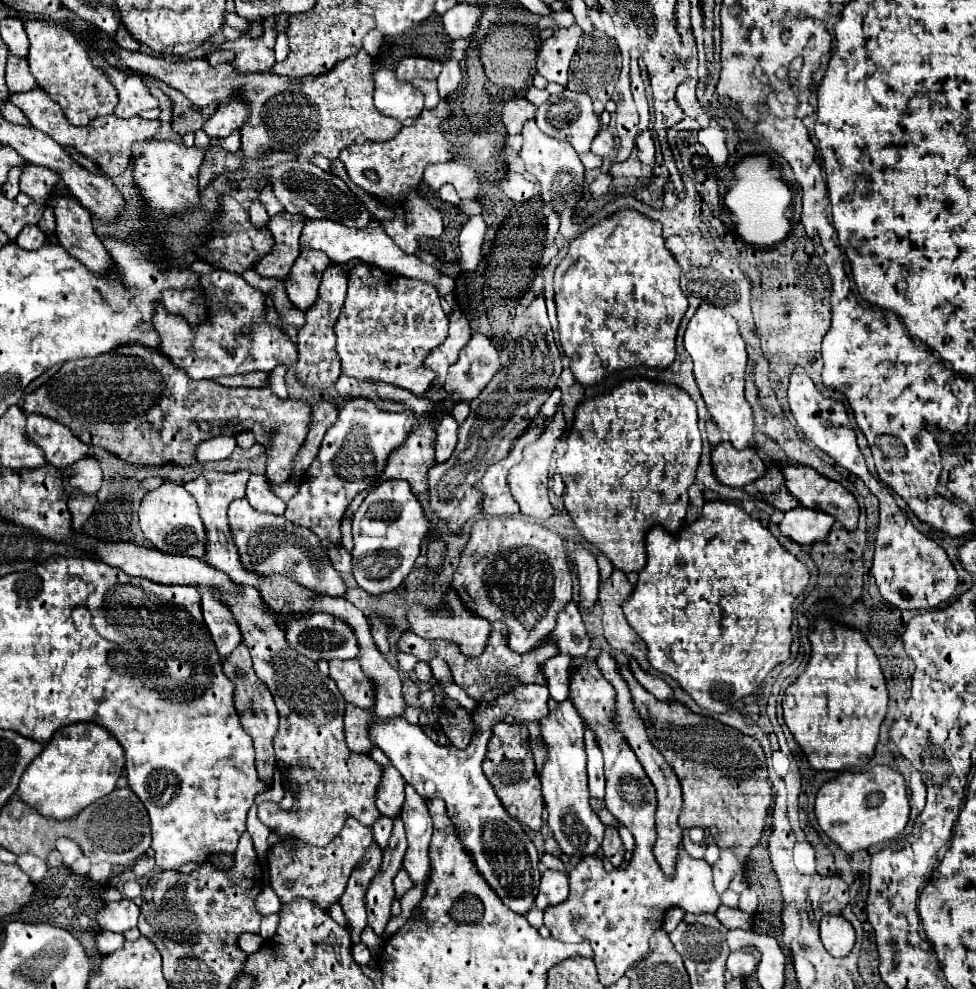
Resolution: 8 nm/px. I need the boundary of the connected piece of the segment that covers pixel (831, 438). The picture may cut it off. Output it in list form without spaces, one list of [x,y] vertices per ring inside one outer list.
[[[799,366],[793,370],[789,382],[789,408],[807,440],[813,442],[825,454],[829,454],[845,470],[847,470],[847,454],[861,454],[855,440],[855,428],[849,420],[845,404],[841,400],[825,398],[821,390],[813,384],[813,380],[805,374],[805,370]]]

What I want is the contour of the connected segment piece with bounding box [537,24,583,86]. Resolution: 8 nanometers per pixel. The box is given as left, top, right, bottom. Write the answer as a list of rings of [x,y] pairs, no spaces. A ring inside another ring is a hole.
[[[577,24],[565,30],[555,30],[553,36],[541,44],[541,50],[537,54],[537,72],[549,82],[567,86],[569,62],[577,50],[581,34],[583,30]]]

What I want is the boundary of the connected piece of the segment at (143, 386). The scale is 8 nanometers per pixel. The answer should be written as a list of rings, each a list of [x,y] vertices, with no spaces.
[[[137,344],[121,346],[95,360],[65,364],[59,374],[25,398],[23,412],[53,418],[71,428],[81,442],[101,446],[123,462],[137,466],[165,466],[171,462],[191,466],[199,442],[221,434],[239,434],[243,430],[251,430],[257,442],[305,442],[311,420],[311,408],[305,402],[281,400],[269,386],[227,388],[213,380],[191,380],[183,370],[173,366],[165,354]]]

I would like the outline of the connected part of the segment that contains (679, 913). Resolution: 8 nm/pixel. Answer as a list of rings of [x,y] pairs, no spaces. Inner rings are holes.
[[[673,907],[669,909],[664,916],[662,928],[665,932],[672,932],[681,920],[683,920],[685,916],[684,911],[679,907]]]

